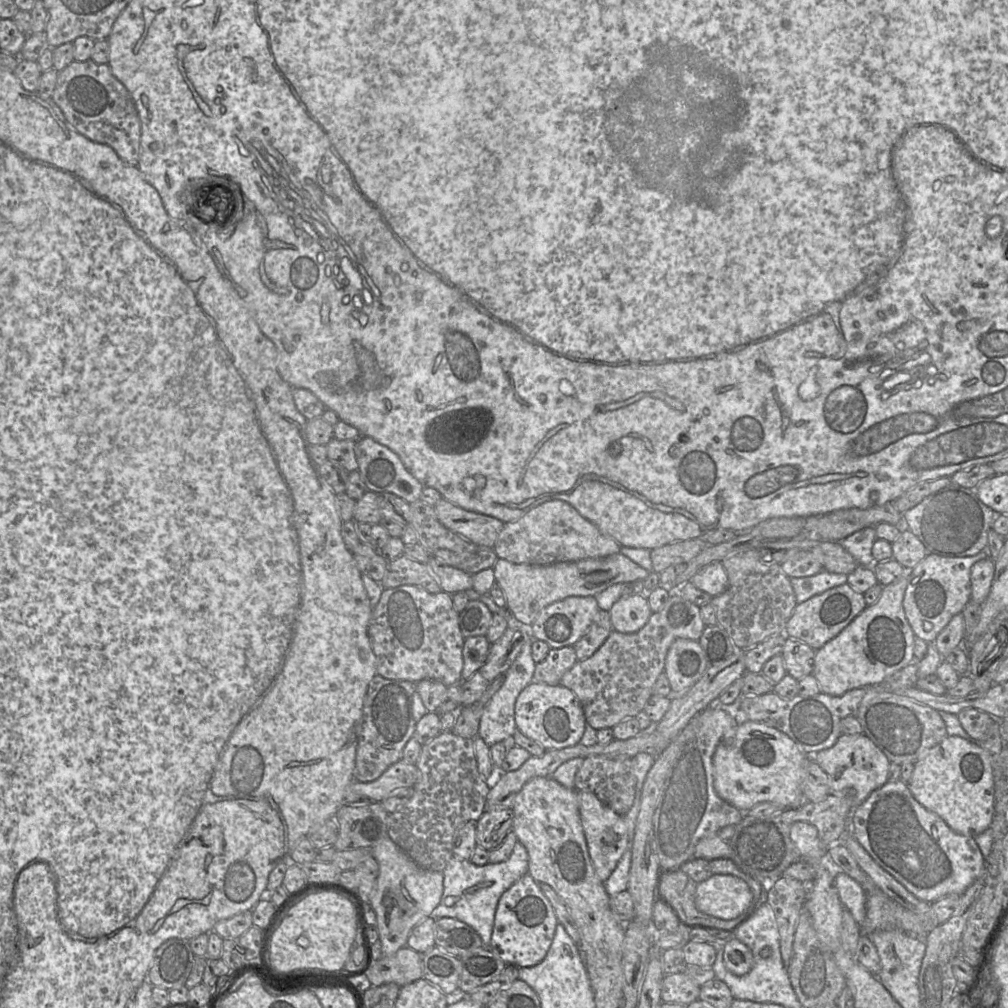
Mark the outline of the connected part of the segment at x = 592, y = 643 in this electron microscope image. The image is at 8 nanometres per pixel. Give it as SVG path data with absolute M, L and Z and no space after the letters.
M599 609L585 634L572 646L578 660L592 656L612 631L609 611Z

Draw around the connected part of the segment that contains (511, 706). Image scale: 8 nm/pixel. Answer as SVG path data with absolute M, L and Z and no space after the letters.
M527 638L525 640L520 653L504 673L503 684L482 709L478 736L484 740L488 747L513 737L517 730L515 724L515 702L520 692L533 681L536 663L532 659L531 646L534 640L537 639Z

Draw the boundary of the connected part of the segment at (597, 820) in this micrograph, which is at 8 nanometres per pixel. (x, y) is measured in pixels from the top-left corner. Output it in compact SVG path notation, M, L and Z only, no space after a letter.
M577 791L579 814L588 853L598 878L605 882L622 857L628 843L624 816L615 813L589 791Z

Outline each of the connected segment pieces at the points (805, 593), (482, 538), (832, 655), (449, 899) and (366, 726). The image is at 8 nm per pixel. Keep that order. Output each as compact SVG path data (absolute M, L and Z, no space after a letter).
M826 570L802 578L789 578L795 593L797 604L801 604L808 599L820 595L834 587L847 583L848 575L830 573Z
M444 498L434 508L438 520L446 528L480 546L493 548L504 525L495 516L467 510Z
M907 571L899 580L883 586L880 598L875 604L867 606L835 638L816 650L812 674L821 693L842 696L853 689L883 685L888 677L915 660L916 635L903 608L908 583Z
M519 841L516 842L509 858L500 863L478 866L470 860L453 856L443 870L443 893L439 905L430 917L435 921L441 918L455 918L464 922L477 932L483 942L483 947L489 948L500 897L527 873L528 852Z
M377 673L370 681L364 698L362 717L358 723L354 781L371 782L378 779L391 765L402 759L403 749L414 735L413 693L416 683L392 680Z

